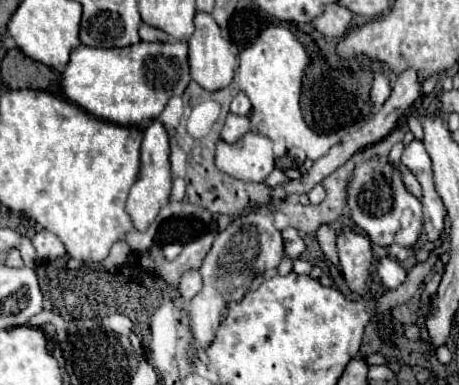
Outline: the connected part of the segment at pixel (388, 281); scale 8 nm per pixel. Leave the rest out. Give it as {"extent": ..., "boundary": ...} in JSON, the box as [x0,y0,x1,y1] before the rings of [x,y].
{"extent":[376,257,406,289],"boundary":[[[378,257],[376,259],[376,277],[384,289],[396,289],[404,283],[406,271],[394,257]]]}

